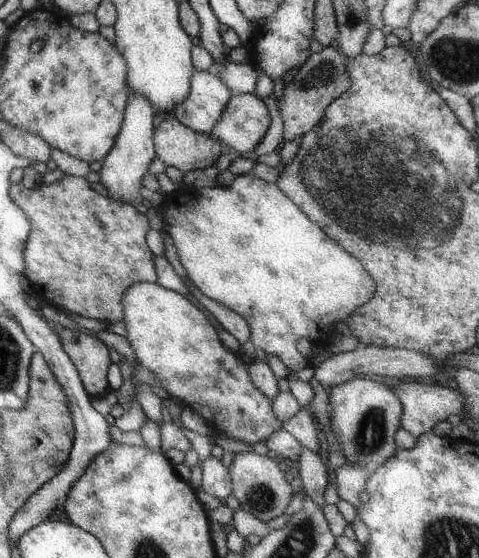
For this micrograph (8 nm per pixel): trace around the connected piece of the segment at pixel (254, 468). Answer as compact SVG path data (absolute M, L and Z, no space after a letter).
M253 451L234 453L228 474L232 484L232 495L238 501L239 509L254 516L257 520L268 522L284 512L290 502L292 486L284 480L282 470L272 462L270 457L259 456Z

